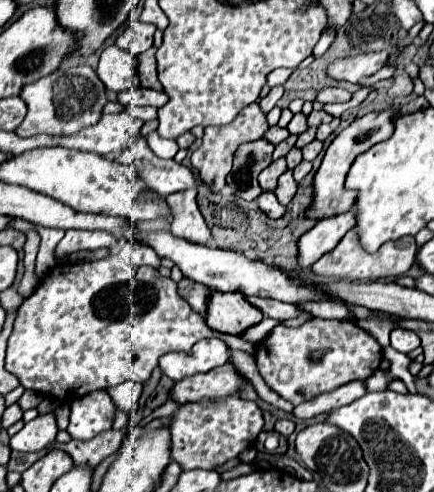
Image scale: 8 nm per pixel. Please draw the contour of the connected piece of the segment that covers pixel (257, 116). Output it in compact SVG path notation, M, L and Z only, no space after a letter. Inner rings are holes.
M251 104L247 108L241 110L241 114L225 126L207 126L205 128L205 136L201 146L191 154L191 166L193 170L197 170L199 178L209 184L209 188L217 194L223 186L225 186L225 176L231 172L231 162L233 162L233 154L235 150L243 144L243 142L253 142L263 138L263 134L267 132L267 120L265 116L261 116L261 110L257 108L257 104Z

